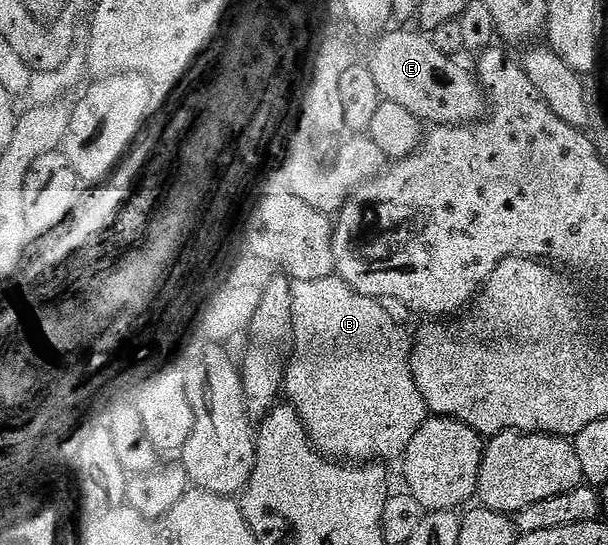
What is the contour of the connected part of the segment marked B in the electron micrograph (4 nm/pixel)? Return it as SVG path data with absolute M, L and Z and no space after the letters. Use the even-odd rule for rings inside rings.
M332 276L327 279L321 280L305 280L304 282L295 282L291 287L291 291L293 292L293 328L295 329L295 348L291 352L291 357L289 359L289 365L285 371L285 394L289 397L290 405L294 406L295 411L299 413L299 419L303 422L303 426L307 429L307 434L311 438L311 442L315 445L316 450L321 454L327 455L328 458L332 460L346 460L351 464L371 464L376 460L387 460L383 458L395 458L395 460L402 459L403 454L409 448L409 440L413 440L413 436L417 436L417 432L423 426L424 422L427 421L429 417L429 411L427 405L425 404L425 400L421 396L421 392L417 388L417 384L413 380L413 372L411 371L411 348L413 345L412 339L407 338L407 334L402 330L401 327L395 323L395 318L390 314L389 311L386 310L384 303L382 301L376 300L374 298L366 298L364 294L358 294L353 287L344 282L342 278L338 276Z

